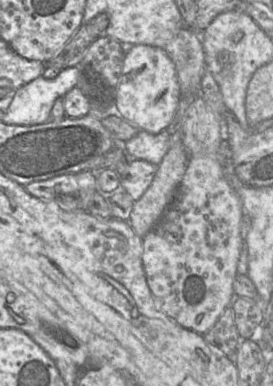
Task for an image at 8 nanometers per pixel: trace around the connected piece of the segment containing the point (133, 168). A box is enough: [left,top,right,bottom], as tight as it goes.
[120,159,156,201]

